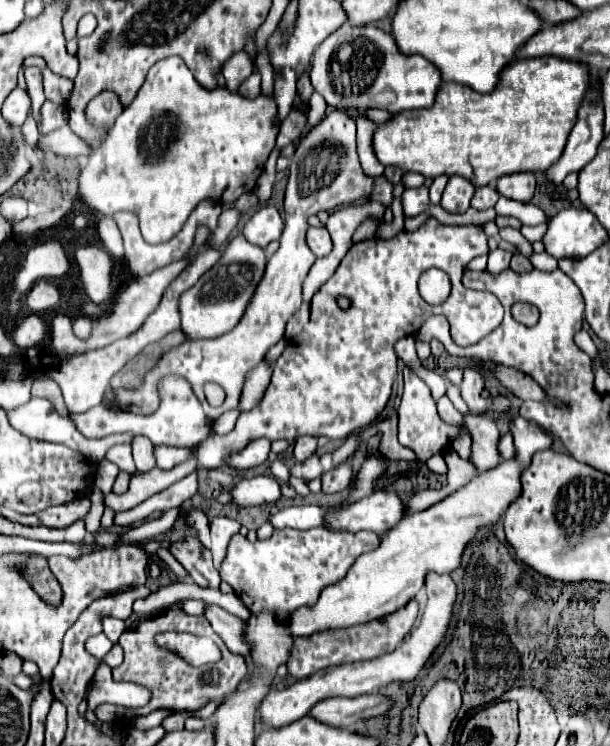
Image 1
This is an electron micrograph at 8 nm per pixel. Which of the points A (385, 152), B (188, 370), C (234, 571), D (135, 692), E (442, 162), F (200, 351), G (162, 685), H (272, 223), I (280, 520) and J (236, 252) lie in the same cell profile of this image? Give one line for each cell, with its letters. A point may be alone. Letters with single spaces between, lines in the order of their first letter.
A E
B F
C
D
G
H
I
J

